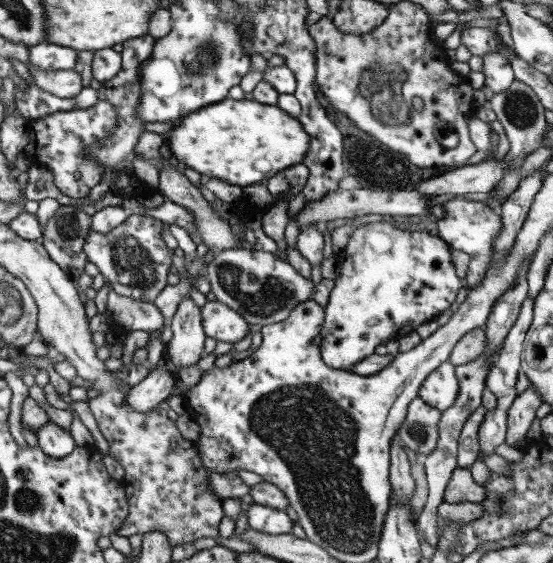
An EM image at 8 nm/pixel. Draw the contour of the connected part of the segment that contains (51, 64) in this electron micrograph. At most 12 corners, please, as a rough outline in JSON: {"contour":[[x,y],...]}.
{"contour":[[39,43],[29,65],[39,71],[73,70],[77,53]]}

